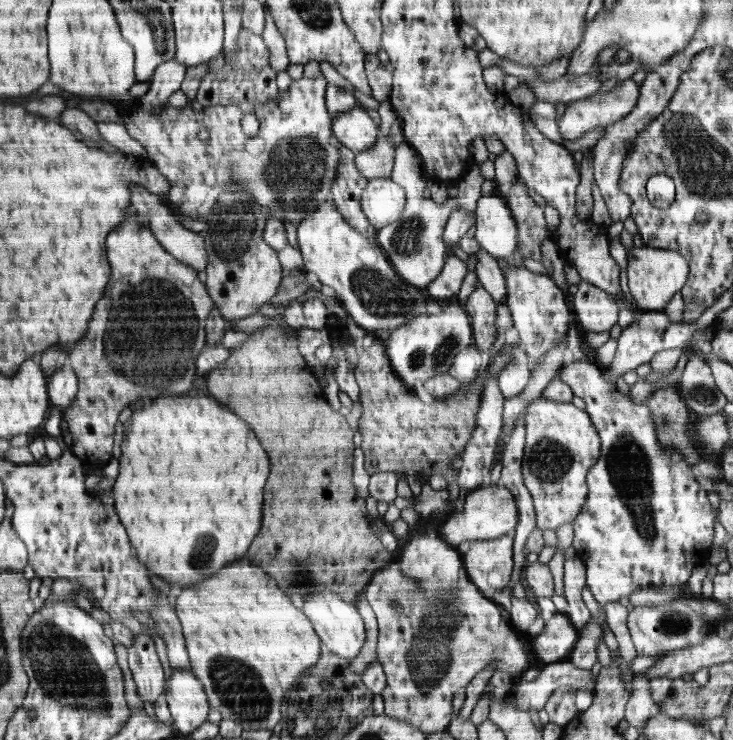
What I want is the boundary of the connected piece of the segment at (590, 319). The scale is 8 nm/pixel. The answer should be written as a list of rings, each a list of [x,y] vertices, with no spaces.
[[[582,281],[573,289],[573,313],[581,329],[608,332],[618,320],[618,305],[608,292]]]

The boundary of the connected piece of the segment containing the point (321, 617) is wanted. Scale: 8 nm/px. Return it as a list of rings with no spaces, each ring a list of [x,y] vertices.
[[[323,591],[304,597],[303,612],[311,619],[315,632],[319,634],[325,651],[354,660],[363,651],[367,641],[366,621],[355,604],[344,602],[338,593]]]

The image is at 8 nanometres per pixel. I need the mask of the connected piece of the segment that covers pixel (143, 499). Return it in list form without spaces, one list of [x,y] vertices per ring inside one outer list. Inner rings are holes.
[[[198,391],[196,396],[189,396],[186,392],[160,396],[146,404],[123,424],[122,456],[118,458],[119,474],[113,486],[115,507],[128,529],[137,560],[155,576],[184,588],[184,584],[196,584],[246,557],[248,546],[262,530],[262,490],[270,462],[246,422],[218,406],[211,395]],[[190,568],[204,572],[190,574]]]

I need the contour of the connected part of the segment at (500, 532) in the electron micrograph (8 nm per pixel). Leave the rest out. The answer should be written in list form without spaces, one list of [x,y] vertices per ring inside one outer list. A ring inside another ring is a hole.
[[[487,483],[464,496],[463,504],[460,508],[450,512],[447,518],[439,527],[441,536],[448,540],[448,544],[457,547],[462,542],[483,541],[499,539],[519,524],[519,506],[515,494],[510,489]]]

